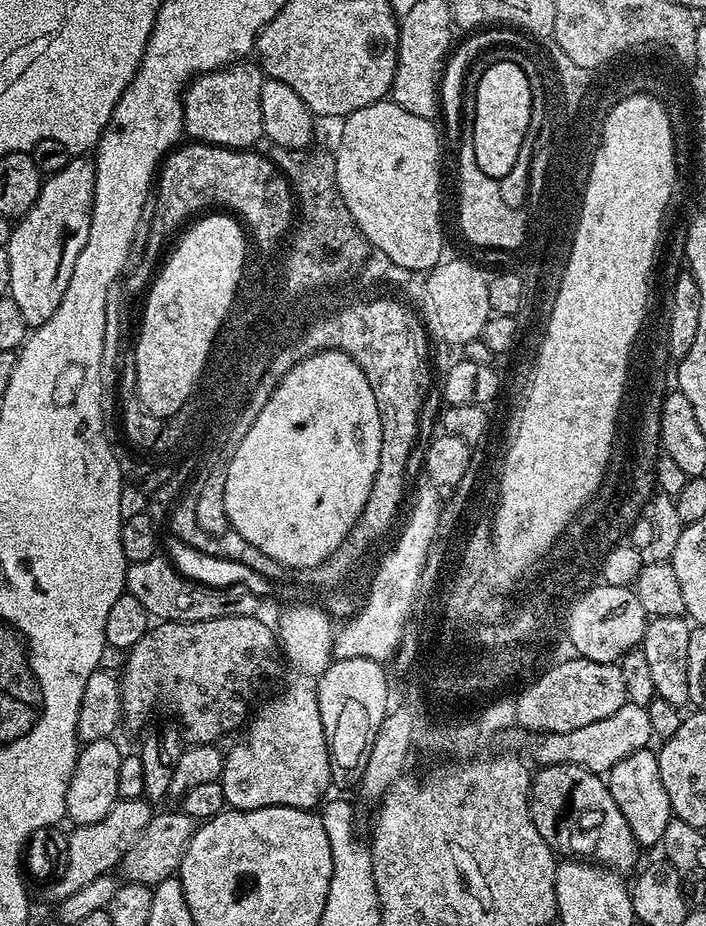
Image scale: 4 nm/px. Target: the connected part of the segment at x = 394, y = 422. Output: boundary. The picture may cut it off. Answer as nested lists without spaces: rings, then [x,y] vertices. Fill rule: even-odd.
[[[372,300],[369,304],[352,302],[337,316],[339,342],[344,345],[344,353],[366,374],[382,418],[378,474],[364,512],[360,515],[360,532],[352,535],[352,544],[364,544],[364,536],[371,536],[375,542],[381,539],[404,500],[404,471],[408,468],[408,459],[412,456],[412,447],[420,432],[420,411],[424,408],[424,395],[434,375],[430,367],[430,348],[428,352],[430,336],[421,317],[417,313],[415,316],[406,305],[396,300]]]

